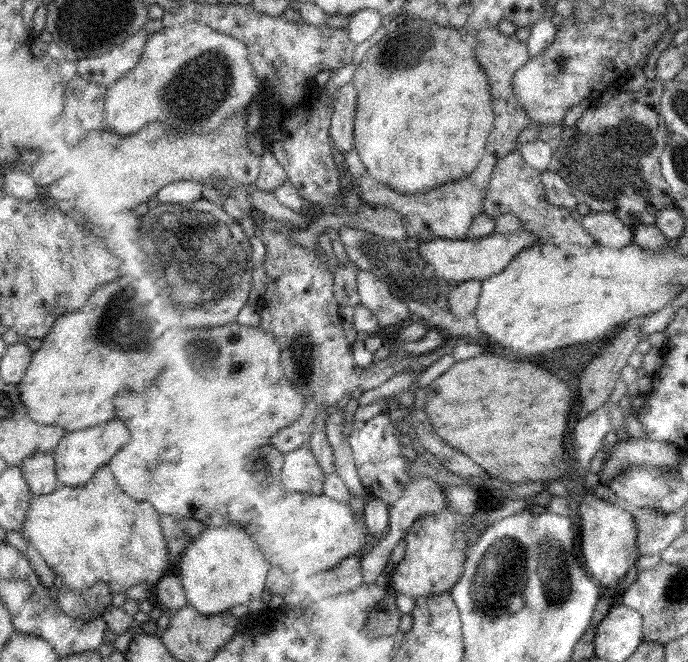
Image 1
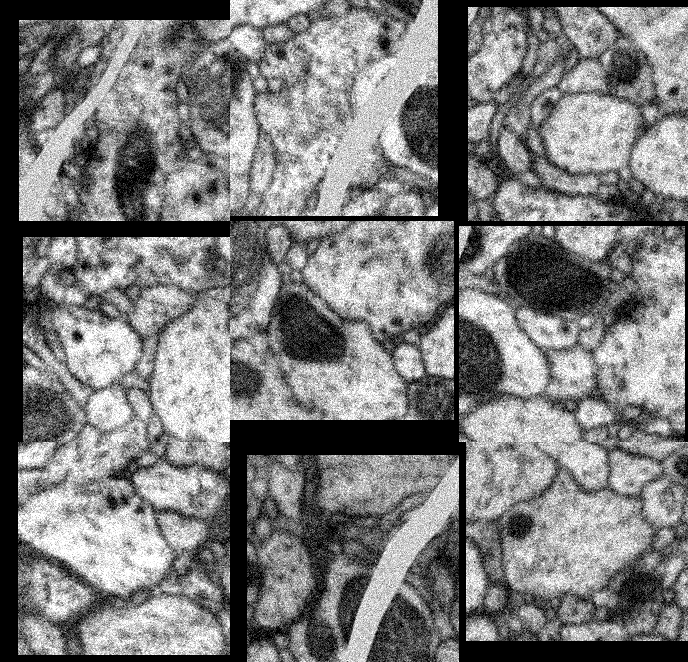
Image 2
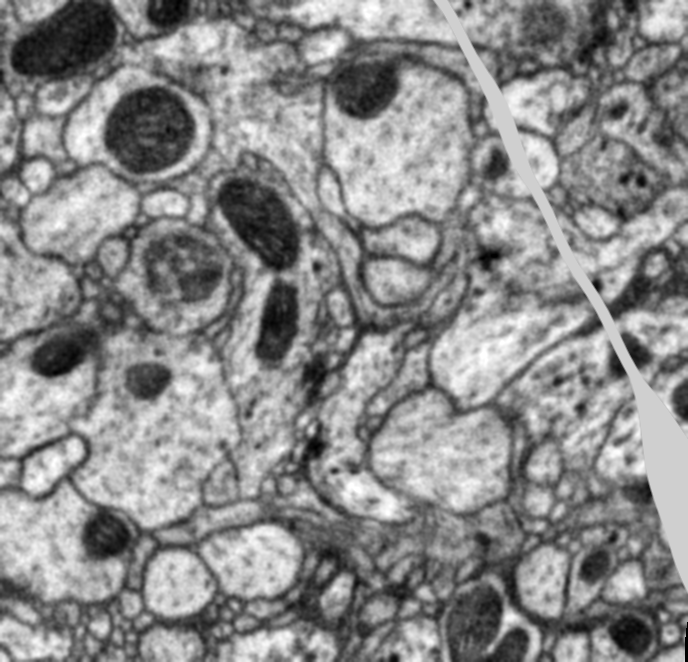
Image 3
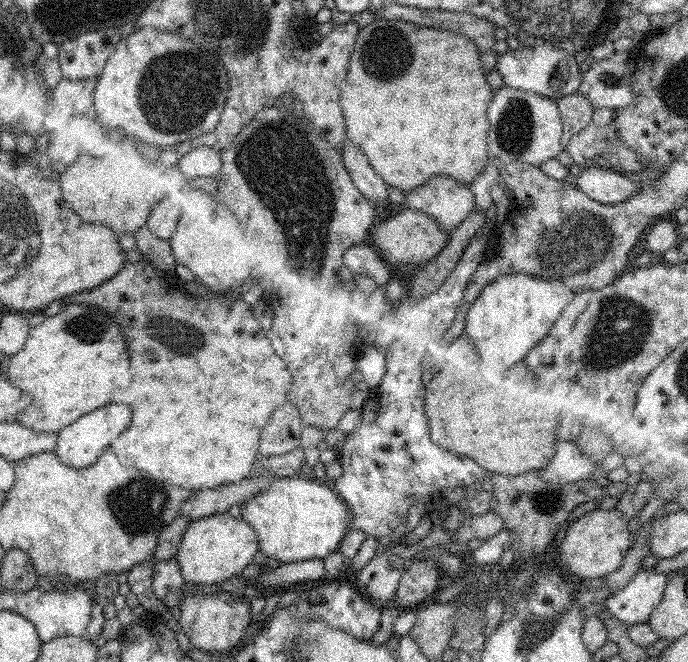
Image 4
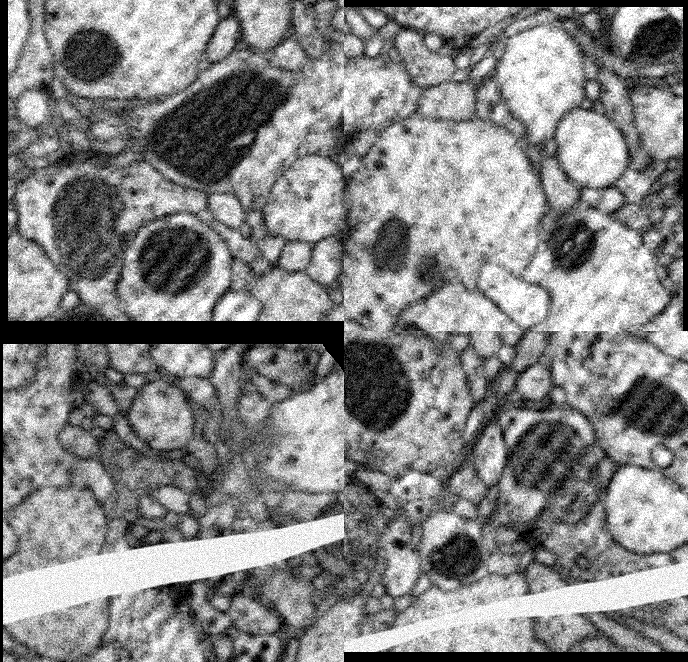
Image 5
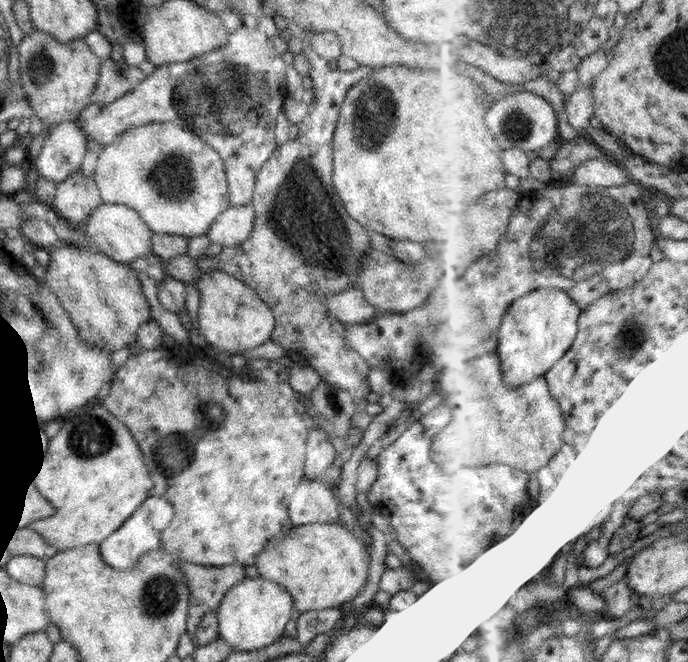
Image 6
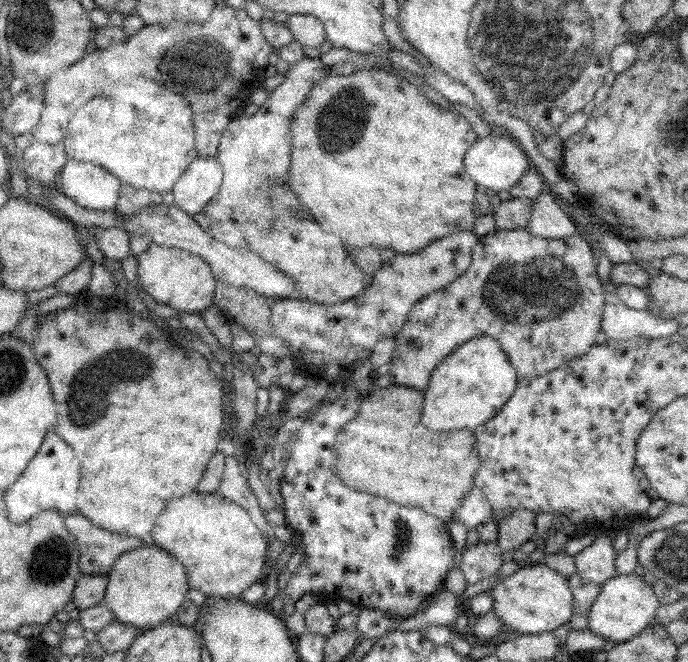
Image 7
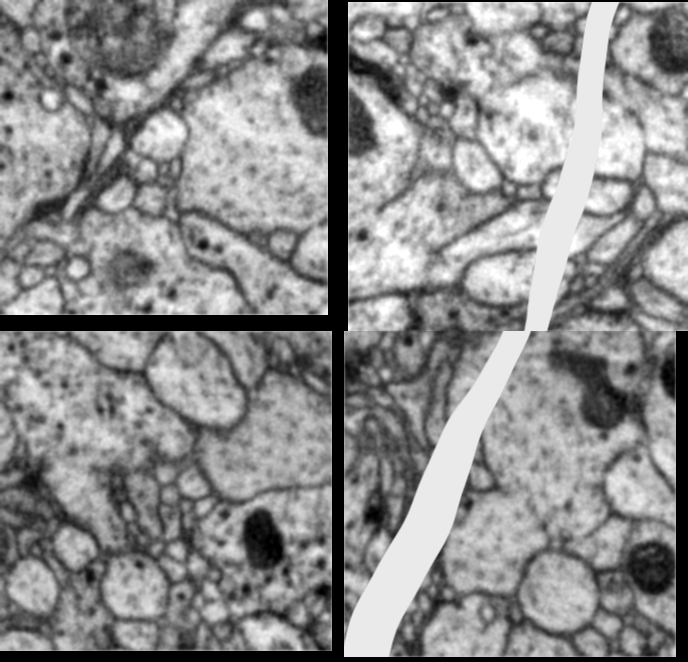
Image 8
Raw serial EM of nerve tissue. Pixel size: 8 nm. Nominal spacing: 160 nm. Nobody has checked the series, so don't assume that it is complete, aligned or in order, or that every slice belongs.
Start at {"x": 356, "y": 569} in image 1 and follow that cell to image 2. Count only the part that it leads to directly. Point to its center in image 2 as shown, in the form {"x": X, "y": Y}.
{"x": 553, "y": 180}

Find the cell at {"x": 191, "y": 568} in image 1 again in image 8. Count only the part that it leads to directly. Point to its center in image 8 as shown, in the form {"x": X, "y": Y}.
{"x": 558, "y": 594}

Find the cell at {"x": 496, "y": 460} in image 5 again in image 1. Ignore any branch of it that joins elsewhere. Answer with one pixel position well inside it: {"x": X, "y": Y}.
{"x": 604, "y": 226}

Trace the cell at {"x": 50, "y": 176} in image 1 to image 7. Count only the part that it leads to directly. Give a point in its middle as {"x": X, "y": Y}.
{"x": 82, "y": 182}

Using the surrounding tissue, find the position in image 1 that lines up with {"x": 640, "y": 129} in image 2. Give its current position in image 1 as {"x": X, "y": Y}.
{"x": 248, "y": 543}

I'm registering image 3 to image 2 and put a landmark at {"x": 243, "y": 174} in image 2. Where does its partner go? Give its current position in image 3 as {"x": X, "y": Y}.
{"x": 348, "y": 174}

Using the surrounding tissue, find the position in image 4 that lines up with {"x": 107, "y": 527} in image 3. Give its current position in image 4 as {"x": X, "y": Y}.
{"x": 154, "y": 491}

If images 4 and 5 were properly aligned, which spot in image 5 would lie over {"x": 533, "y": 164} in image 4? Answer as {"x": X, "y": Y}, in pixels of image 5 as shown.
{"x": 484, "y": 526}

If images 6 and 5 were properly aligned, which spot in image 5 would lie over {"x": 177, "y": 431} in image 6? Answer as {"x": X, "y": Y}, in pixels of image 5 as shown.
{"x": 410, "y": 274}

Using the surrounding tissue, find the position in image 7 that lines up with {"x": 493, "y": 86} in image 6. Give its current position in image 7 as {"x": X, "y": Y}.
{"x": 478, "y": 128}

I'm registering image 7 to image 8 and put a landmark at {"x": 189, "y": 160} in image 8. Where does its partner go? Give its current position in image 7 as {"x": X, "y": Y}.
{"x": 462, "y": 183}

